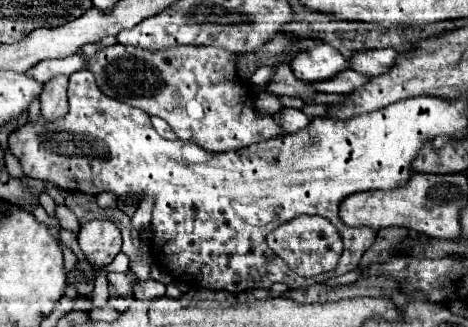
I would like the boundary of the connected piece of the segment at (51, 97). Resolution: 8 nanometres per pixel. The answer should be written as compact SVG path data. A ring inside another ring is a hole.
M58 76L58 78L52 78L50 82L46 82L46 88L40 98L40 114L44 120L54 122L58 118L64 118L64 114L68 110L66 86L68 86L66 76Z

